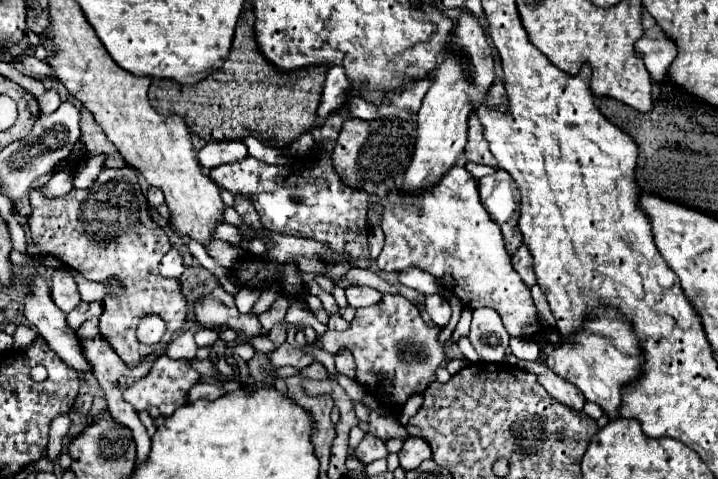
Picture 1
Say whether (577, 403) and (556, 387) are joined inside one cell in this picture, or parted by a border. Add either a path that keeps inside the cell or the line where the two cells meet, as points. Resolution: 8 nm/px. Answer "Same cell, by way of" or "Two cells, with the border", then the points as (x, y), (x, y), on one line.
Same cell, by way of (566, 398)

